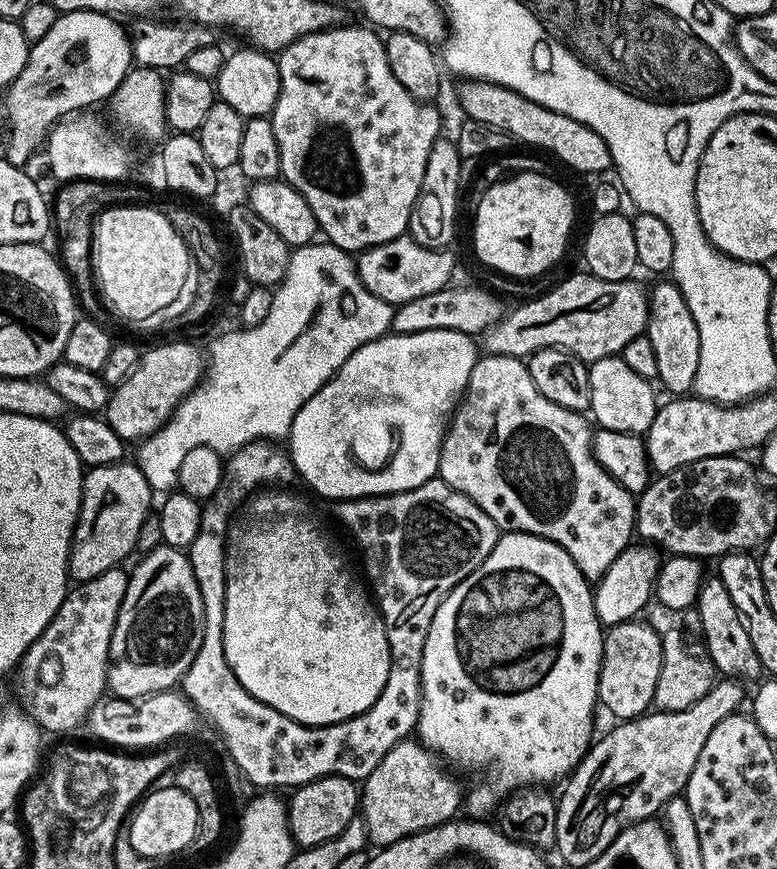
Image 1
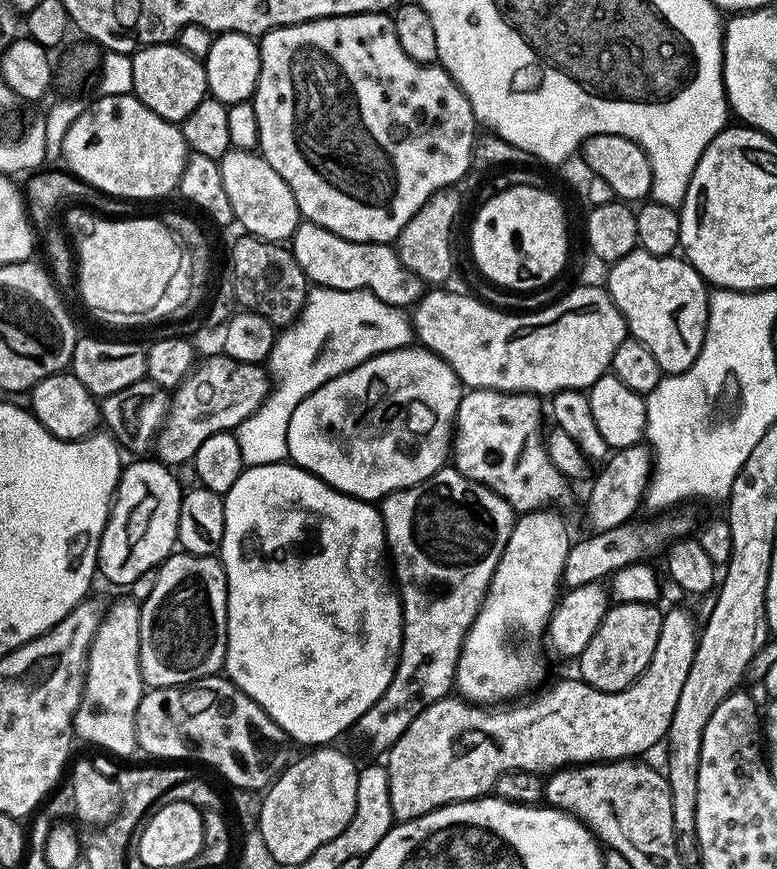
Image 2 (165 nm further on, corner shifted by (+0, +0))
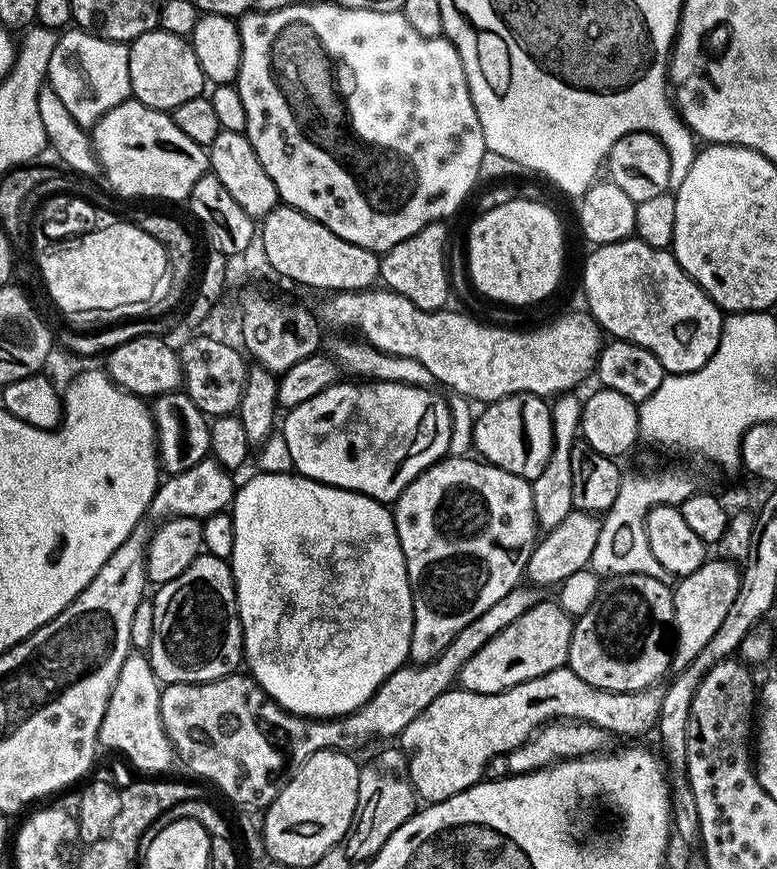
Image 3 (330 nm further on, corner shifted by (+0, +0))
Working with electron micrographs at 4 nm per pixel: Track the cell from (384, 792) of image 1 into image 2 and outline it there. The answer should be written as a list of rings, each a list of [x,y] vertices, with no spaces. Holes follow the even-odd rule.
[[[672,606],[667,611],[662,615],[662,630],[660,631],[658,646],[654,650],[652,660],[640,677],[628,688],[621,690],[621,692],[603,692],[594,686],[584,683],[583,679],[575,678],[576,680],[560,680],[557,684],[550,685],[545,692],[537,691],[527,698],[517,699],[511,706],[481,706],[463,698],[457,698],[452,694],[445,696],[443,700],[426,706],[426,710],[422,710],[422,714],[418,714],[418,718],[414,718],[414,722],[410,722],[410,726],[406,726],[406,734],[402,734],[402,738],[398,738],[398,742],[394,742],[394,746],[388,749],[386,753],[386,767],[388,769],[388,781],[390,782],[390,810],[392,811],[393,821],[413,820],[422,814],[430,814],[447,804],[478,800],[482,796],[489,795],[495,789],[498,778],[502,778],[502,774],[507,772],[522,770],[523,772],[537,774],[551,774],[557,768],[570,768],[578,764],[636,758],[644,754],[640,752],[654,747],[659,740],[661,743],[667,737],[670,718],[674,718],[674,706],[678,706],[678,698],[682,695],[682,682],[686,682],[686,674],[690,674],[690,662],[694,662],[696,641],[698,639],[698,624],[694,619],[693,613],[687,607],[684,609],[684,606]]]

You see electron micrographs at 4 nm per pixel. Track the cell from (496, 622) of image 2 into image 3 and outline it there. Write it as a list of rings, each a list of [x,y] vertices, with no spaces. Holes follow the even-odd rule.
[[[565,394],[555,397],[550,404],[552,410],[552,453],[550,462],[546,462],[546,470],[538,474],[530,483],[532,497],[534,498],[534,510],[536,511],[536,523],[541,529],[547,530],[558,526],[566,514],[573,512],[574,502],[574,474],[570,470],[570,452],[578,442],[580,436],[580,415],[584,409],[581,397],[576,394]]]

